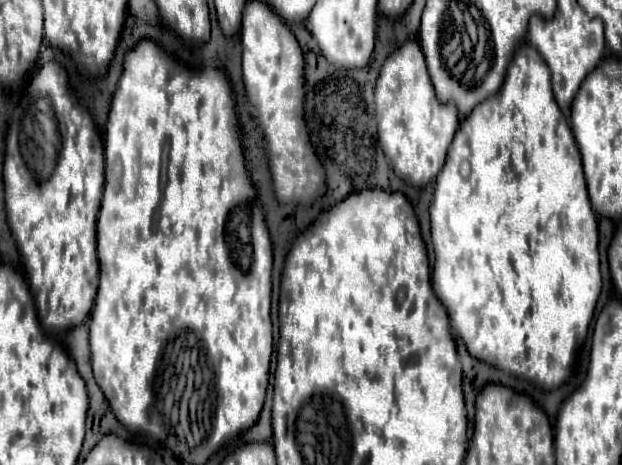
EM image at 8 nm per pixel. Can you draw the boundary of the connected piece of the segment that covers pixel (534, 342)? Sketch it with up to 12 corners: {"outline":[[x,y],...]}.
{"outline":[[520,44],[429,215],[470,356],[554,390],[602,290],[550,70]]}

